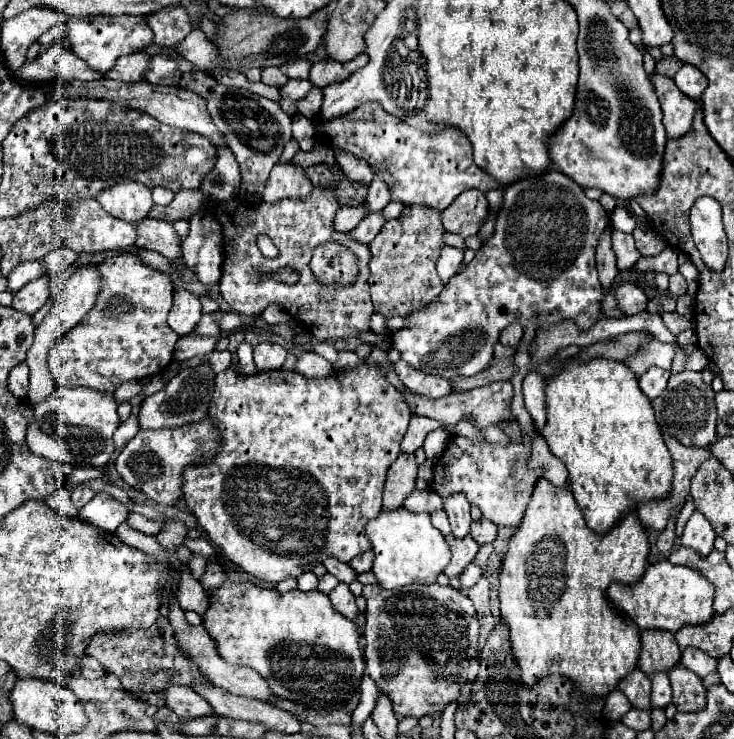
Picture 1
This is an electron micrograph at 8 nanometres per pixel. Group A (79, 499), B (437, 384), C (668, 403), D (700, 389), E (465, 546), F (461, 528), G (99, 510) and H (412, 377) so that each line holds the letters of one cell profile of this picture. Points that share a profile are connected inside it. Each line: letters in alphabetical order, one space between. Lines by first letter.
A
B H
C D
E
F
G

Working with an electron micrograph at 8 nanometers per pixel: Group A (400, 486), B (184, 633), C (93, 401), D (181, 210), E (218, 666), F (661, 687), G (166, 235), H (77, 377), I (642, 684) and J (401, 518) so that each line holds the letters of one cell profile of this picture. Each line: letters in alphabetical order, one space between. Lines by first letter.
A
B E
C
D
F
G
H
I
J

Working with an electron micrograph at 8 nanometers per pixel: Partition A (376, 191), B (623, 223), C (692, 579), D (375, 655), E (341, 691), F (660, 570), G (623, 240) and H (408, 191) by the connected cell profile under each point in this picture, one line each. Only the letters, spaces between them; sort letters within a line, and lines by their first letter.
A
B
C F
D
E
G
H

